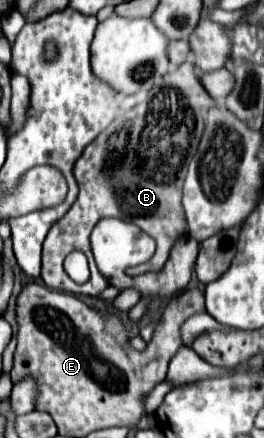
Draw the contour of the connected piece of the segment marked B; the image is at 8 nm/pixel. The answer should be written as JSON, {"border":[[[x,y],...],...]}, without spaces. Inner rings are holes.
{"border":[[[187,61],[173,73],[167,73],[163,81],[149,91],[145,103],[117,117],[93,143],[85,147],[75,163],[79,197],[55,223],[43,243],[41,277],[47,287],[95,297],[109,285],[99,273],[89,245],[89,235],[103,217],[127,217],[127,221],[137,223],[157,243],[155,255],[145,265],[127,269],[127,275],[135,277],[147,271],[157,273],[163,269],[173,243],[185,233],[187,227],[181,205],[181,187],[187,175],[187,165],[197,151],[205,127],[205,113],[213,105],[217,103],[199,83],[193,63]],[[75,249],[83,251],[89,259],[91,279],[83,285],[75,283],[63,269],[63,259]]]}

